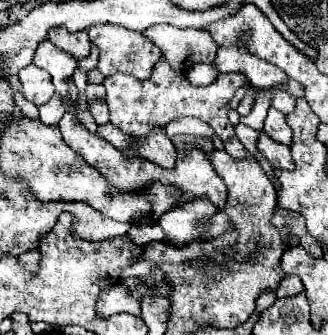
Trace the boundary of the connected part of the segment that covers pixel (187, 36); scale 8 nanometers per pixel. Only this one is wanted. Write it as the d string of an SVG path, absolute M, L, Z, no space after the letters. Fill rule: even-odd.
M162 24L148 28L144 34L148 34L148 38L162 48L164 58L178 74L186 74L194 64L214 66L218 46L204 30Z

